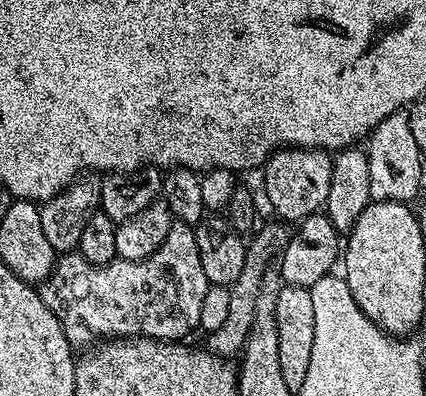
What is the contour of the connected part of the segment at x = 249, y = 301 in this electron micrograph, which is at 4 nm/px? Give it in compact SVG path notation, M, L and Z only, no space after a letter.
M274 222L267 223L264 227L262 224L250 236L247 243L247 252L245 253L245 266L241 269L240 275L237 276L237 281L233 281L230 286L229 314L225 320L225 325L221 325L221 329L210 332L206 336L206 350L212 351L214 355L222 355L224 357L238 356L242 352L244 343L247 342L249 324L253 321L255 310L257 309L257 297L261 291L261 281L272 264L276 262L277 256L283 252L285 245L291 240L292 236L292 232L286 222Z

